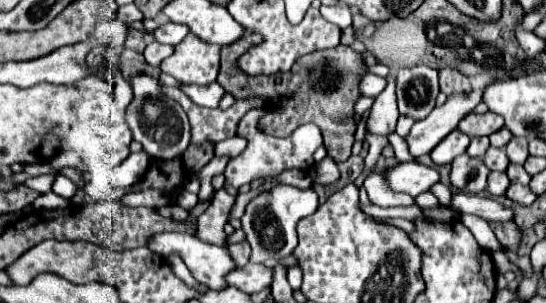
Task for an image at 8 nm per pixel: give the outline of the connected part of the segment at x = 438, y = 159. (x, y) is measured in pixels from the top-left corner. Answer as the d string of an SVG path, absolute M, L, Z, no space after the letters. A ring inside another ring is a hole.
M455 130L455 132L451 132L451 136L443 138L443 142L439 142L439 146L435 146L435 150L429 156L435 164L449 164L467 150L469 140L471 138L467 134Z

